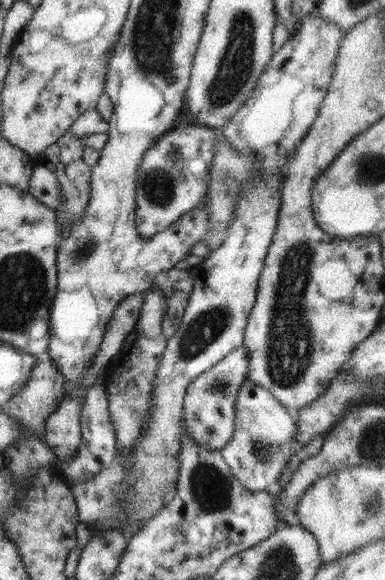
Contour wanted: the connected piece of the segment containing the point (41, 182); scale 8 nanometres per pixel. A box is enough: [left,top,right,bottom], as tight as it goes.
[28,163,62,210]

